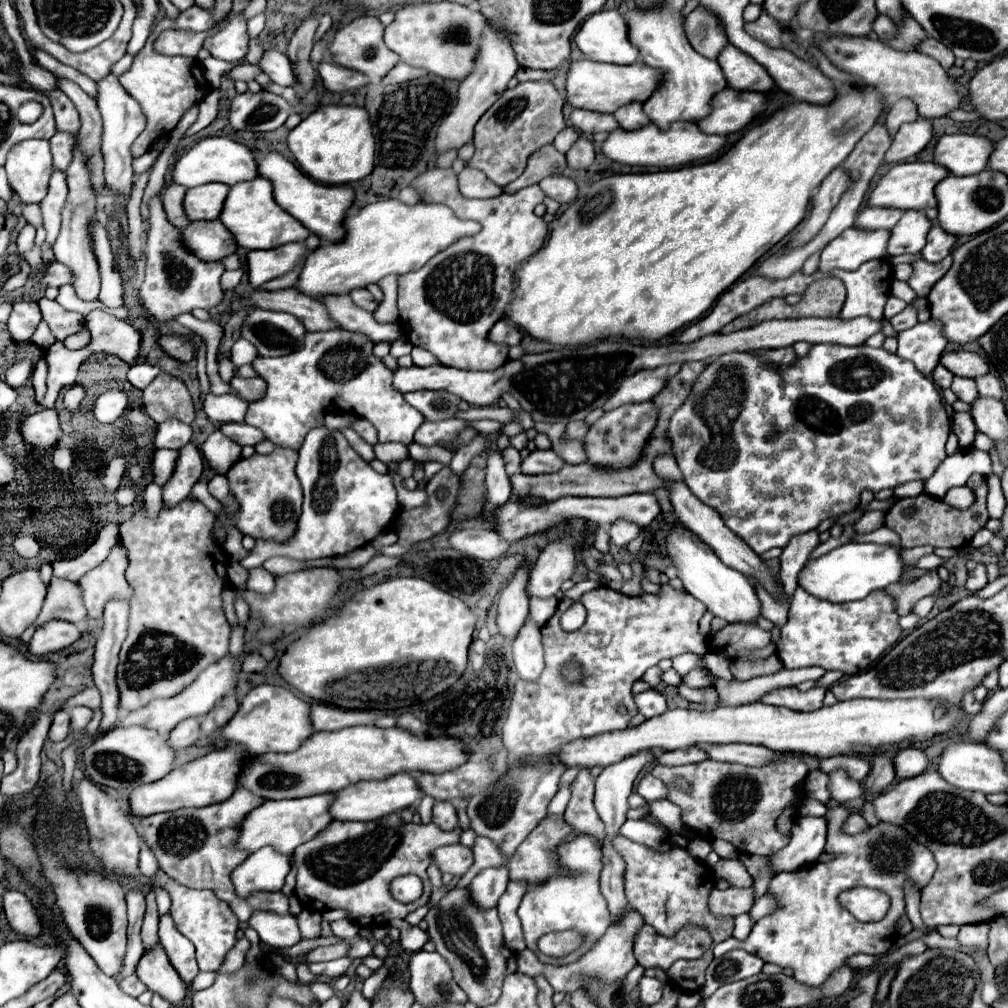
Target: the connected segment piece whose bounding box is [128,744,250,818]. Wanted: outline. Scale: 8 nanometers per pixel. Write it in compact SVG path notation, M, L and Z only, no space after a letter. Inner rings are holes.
M228 744L222 750L212 750L210 754L196 758L180 768L174 768L168 776L152 782L152 784L140 784L132 790L128 790L128 810L136 818L146 818L152 814L168 812L168 810L178 810L178 808L202 808L208 804L222 802L232 796L232 792L238 788L238 772L242 768L242 760L250 758L250 754L238 746L238 744Z

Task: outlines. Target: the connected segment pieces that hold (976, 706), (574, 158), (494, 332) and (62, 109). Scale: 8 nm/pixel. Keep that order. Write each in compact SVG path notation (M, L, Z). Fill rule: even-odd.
M967 692L963 698L963 708L968 715L976 715L982 709L982 703L975 700L972 692Z
M580 136L578 142L566 152L566 160L568 160L568 166L572 170L586 170L586 168L590 168L592 162L594 162L592 140L588 140L586 136Z
M502 320L496 322L494 328L490 330L490 340L494 340L494 342L506 342L506 344L514 346L514 344L520 344L522 338L522 332L508 320L506 320L506 324L502 324ZM514 338L516 338L516 342L514 342Z
M50 92L46 94L52 102L54 108L54 118L56 118L56 128L58 130L66 130L76 134L80 128L80 118L76 108L72 106L72 102L68 102L68 98L62 92Z

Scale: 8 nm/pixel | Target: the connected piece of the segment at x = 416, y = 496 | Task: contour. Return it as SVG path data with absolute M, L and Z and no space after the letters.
M388 462L386 466L388 466L388 474L390 474L390 478L392 478L392 482L394 482L396 490L398 490L398 502L400 502L400 506L402 506L404 510L418 508L420 504L426 504L426 498L428 498L426 490L414 490L414 492L412 492L412 490L408 490L408 488L404 486L404 478L396 472L398 462Z

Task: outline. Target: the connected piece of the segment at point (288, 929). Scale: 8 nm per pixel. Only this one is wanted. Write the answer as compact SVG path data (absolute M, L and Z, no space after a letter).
M256 912L248 924L258 932L260 940L272 948L290 948L302 940L298 922L292 914L280 916L272 912Z

